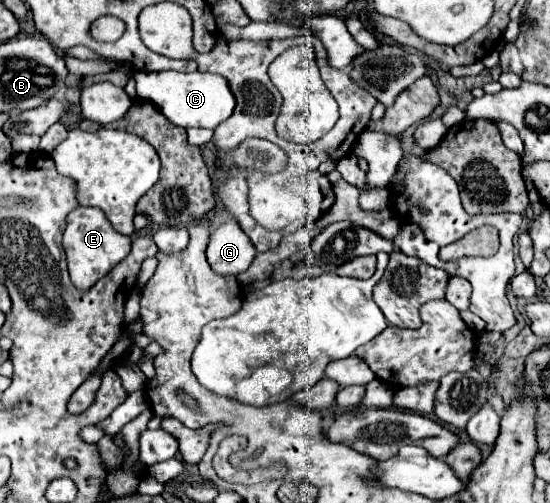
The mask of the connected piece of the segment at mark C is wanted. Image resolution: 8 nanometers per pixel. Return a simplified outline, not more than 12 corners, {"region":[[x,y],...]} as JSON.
{"region":[[135,73],[179,127],[215,129],[235,97],[215,73]]}

